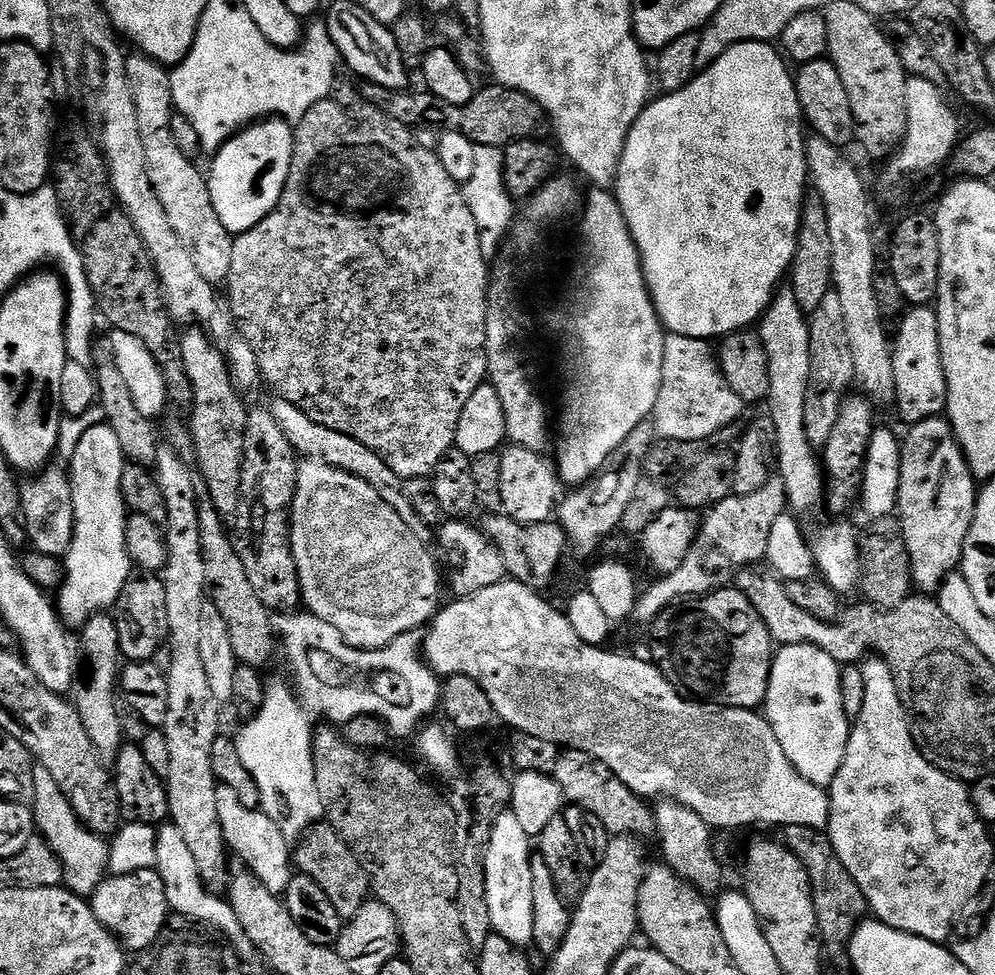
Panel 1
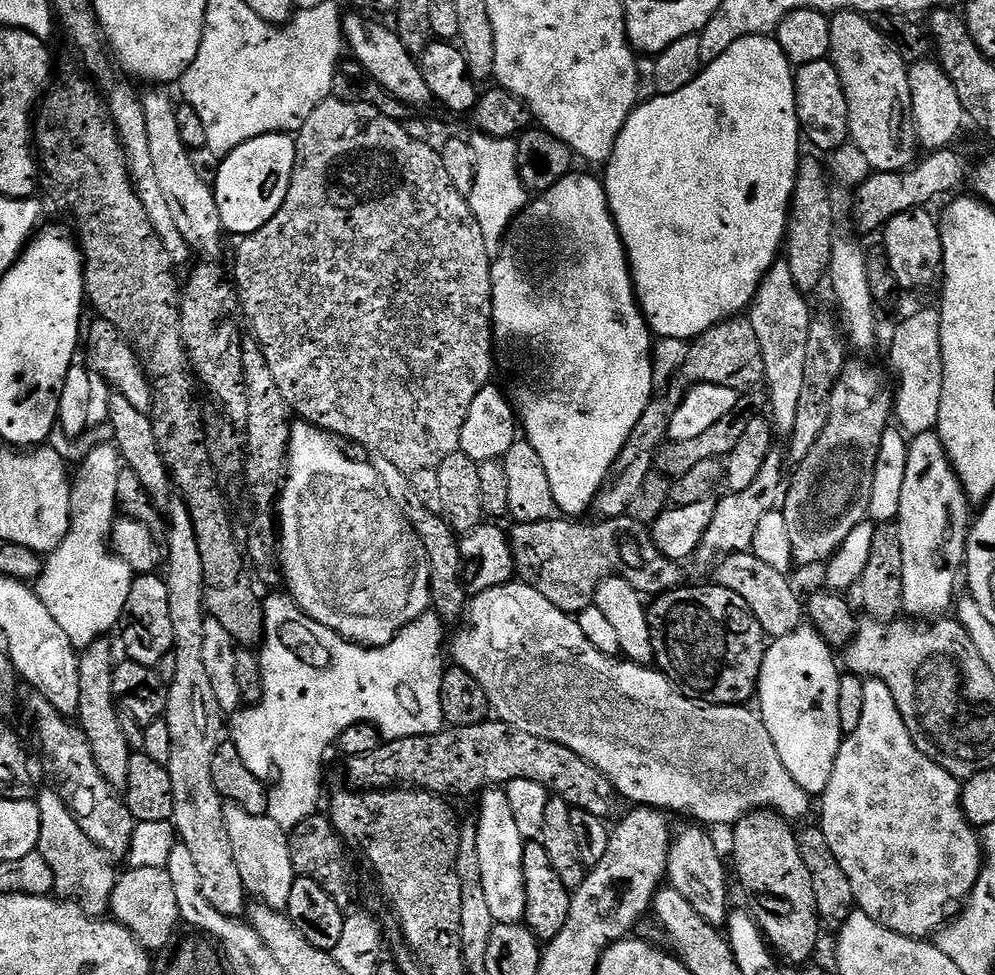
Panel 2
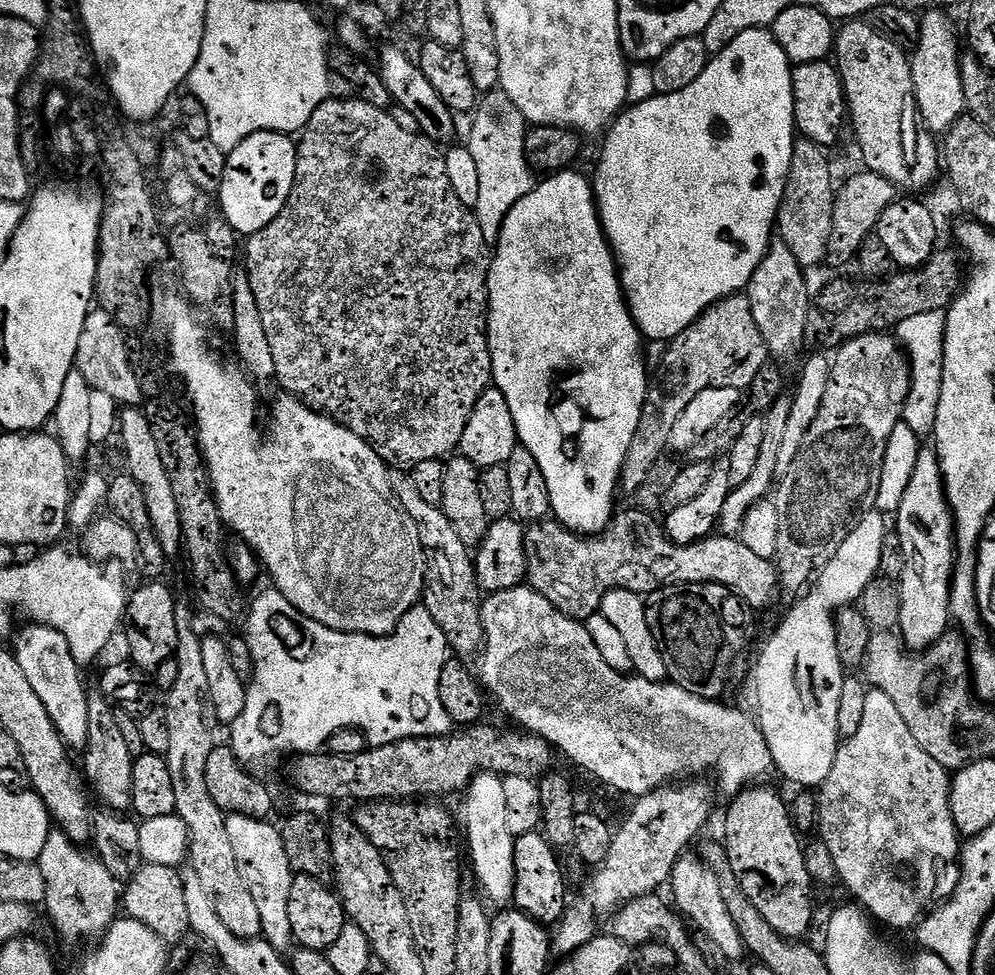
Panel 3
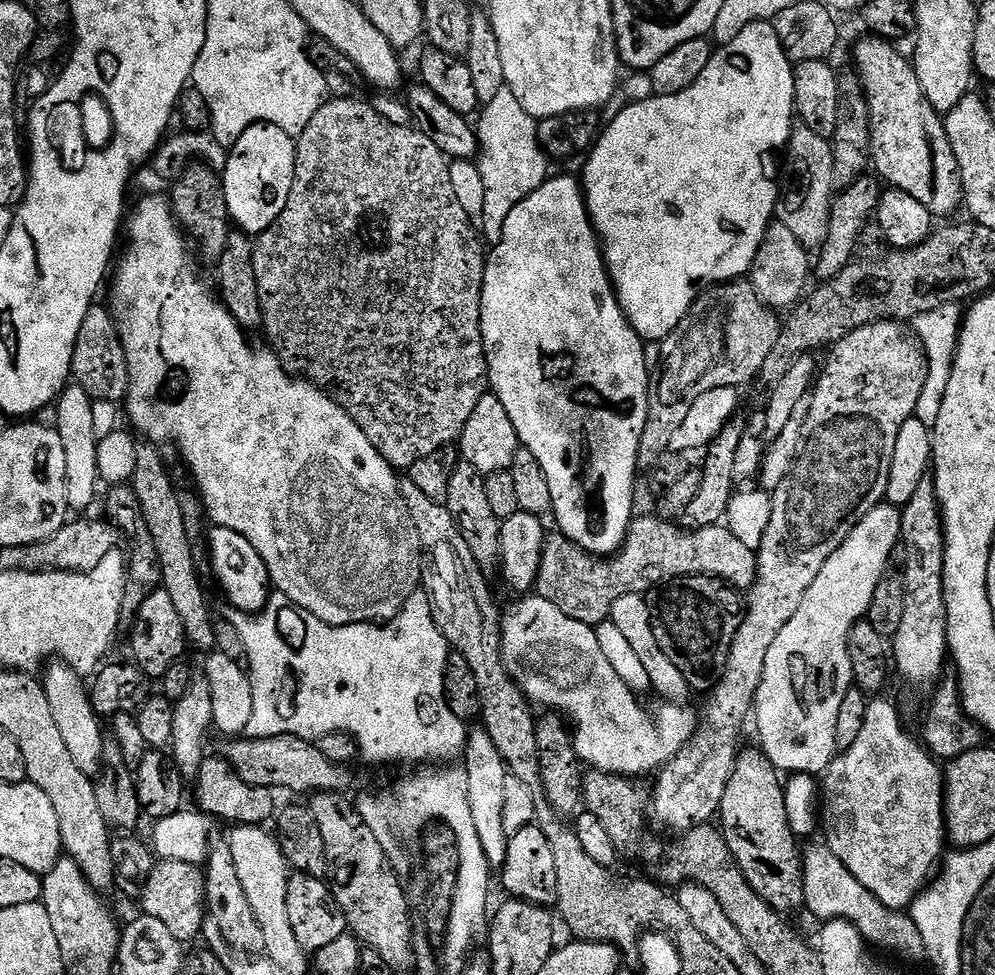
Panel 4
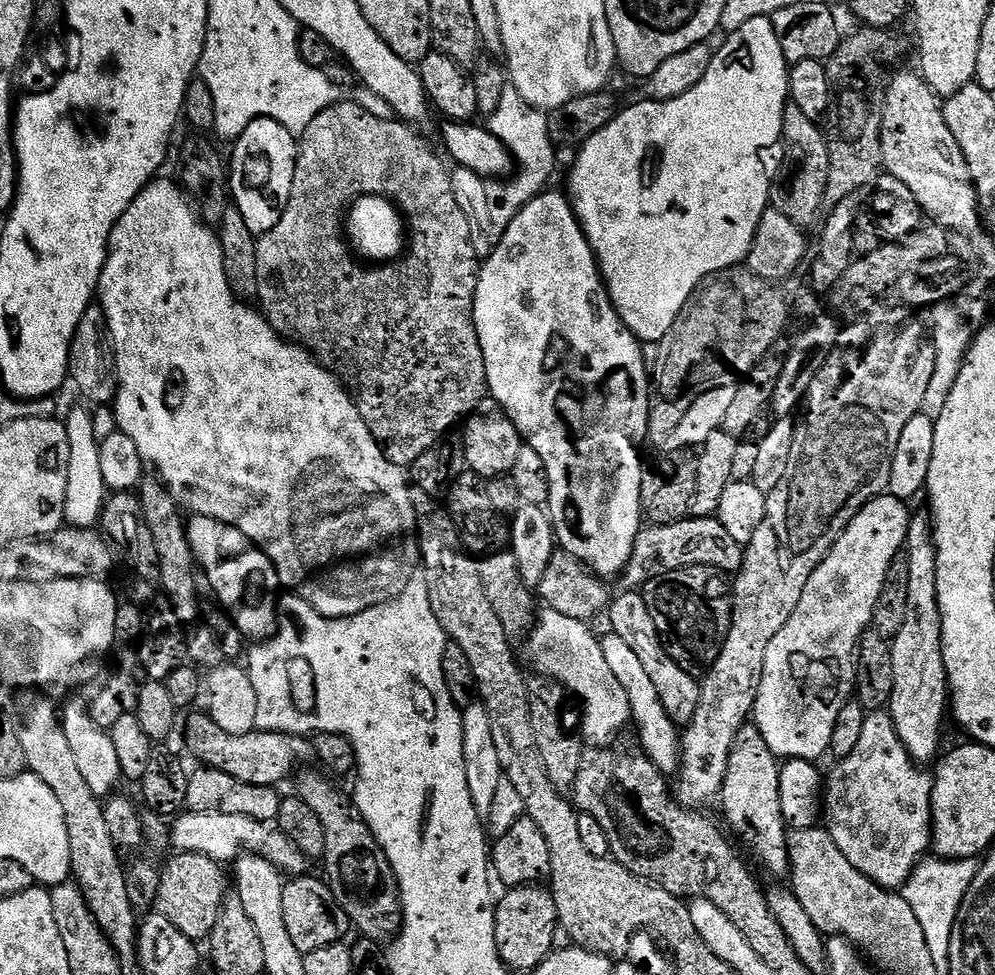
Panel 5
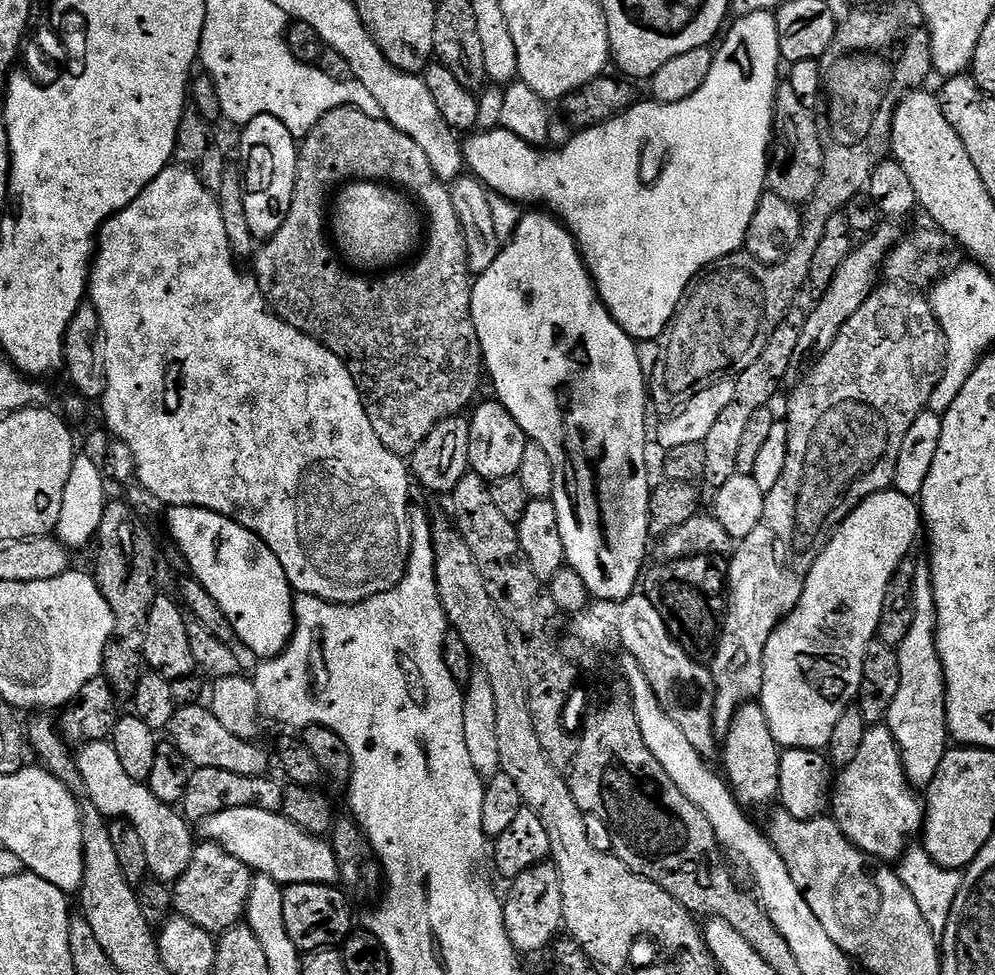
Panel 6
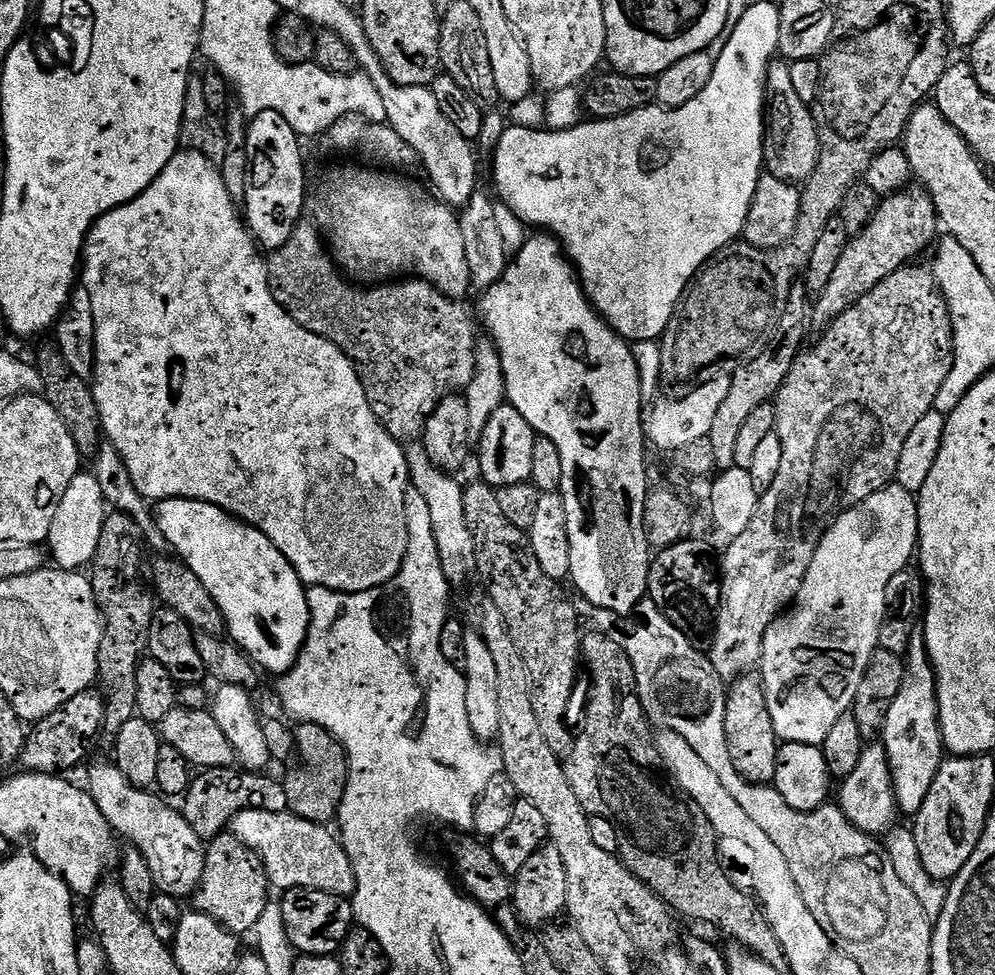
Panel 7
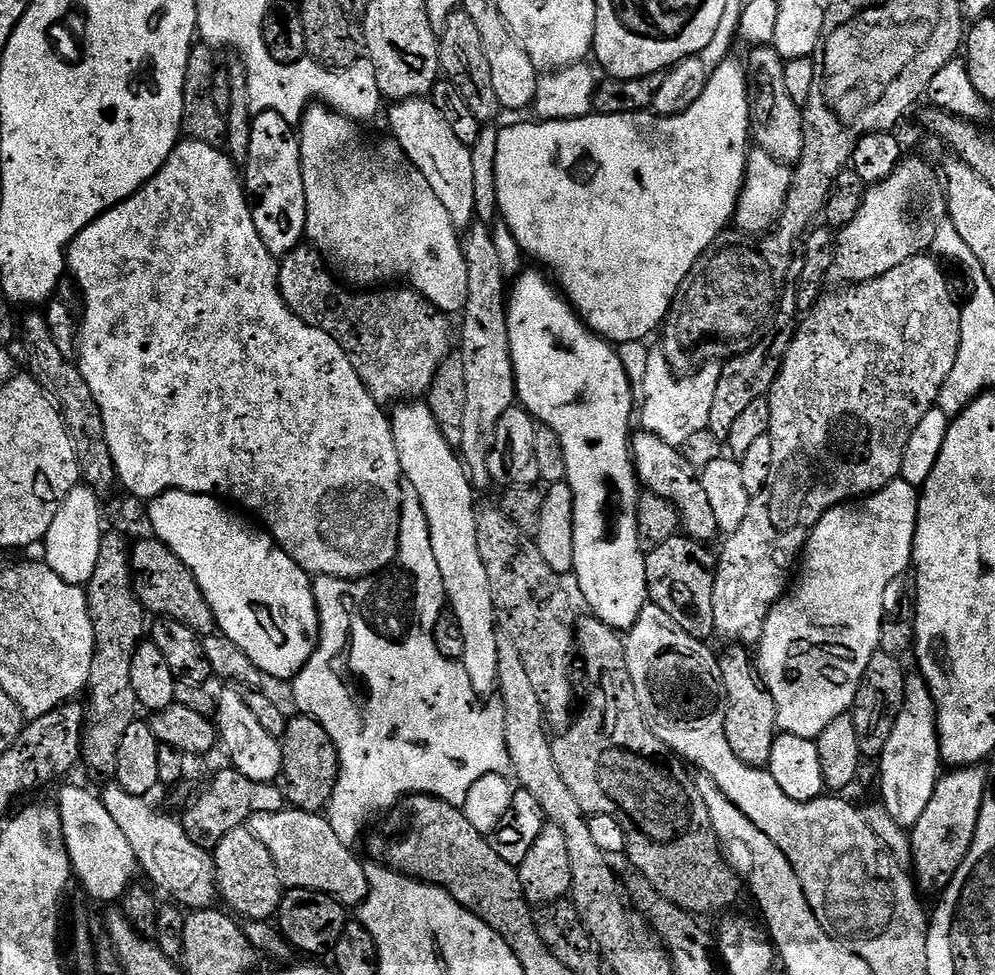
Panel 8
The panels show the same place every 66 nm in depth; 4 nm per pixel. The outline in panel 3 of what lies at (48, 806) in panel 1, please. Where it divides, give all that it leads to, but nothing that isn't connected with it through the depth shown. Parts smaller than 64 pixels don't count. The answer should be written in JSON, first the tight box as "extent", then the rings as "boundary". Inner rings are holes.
{"extent":[38,830,122,944],"boundary":[[[54,830],[46,838],[38,861],[42,876],[46,878],[43,911],[48,911],[57,934],[72,944],[103,937],[122,912],[121,881],[116,880],[91,851],[84,851],[88,850],[75,844],[64,831]]]}

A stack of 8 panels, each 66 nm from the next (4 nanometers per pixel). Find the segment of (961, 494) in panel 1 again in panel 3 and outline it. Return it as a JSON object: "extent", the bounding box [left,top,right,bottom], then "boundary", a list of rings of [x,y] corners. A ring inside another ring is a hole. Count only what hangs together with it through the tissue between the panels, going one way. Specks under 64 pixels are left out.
{"extent":[894,447,956,652],"boundary":[[[935,447],[920,449],[918,466],[914,466],[914,475],[910,478],[906,494],[902,494],[902,506],[894,513],[894,532],[900,537],[902,561],[898,575],[902,602],[898,635],[904,641],[905,649],[924,652],[949,631],[952,572],[956,569],[956,519],[952,517]]]}

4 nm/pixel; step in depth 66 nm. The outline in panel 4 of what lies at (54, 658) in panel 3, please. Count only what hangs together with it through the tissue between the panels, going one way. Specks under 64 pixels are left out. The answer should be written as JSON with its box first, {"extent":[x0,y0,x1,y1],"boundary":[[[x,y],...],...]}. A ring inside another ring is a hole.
{"extent":[42,662,106,777],"boundary":[[[63,662],[49,663],[43,672],[42,683],[46,690],[46,699],[50,702],[54,722],[62,733],[62,738],[65,740],[67,748],[70,749],[70,754],[74,757],[74,763],[78,765],[78,770],[95,777],[104,763],[106,734],[100,730],[102,720],[92,705],[89,685],[86,683],[85,677],[79,676],[69,664]]]}

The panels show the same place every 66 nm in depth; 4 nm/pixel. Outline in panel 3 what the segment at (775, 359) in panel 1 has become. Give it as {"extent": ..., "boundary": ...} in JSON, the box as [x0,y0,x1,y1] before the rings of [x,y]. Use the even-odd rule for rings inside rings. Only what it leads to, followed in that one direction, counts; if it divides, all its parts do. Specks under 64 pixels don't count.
{"extent":[746,239,810,360],"boundary":[[[773,239],[766,254],[754,270],[754,278],[746,289],[746,298],[752,307],[754,322],[762,330],[764,345],[769,353],[780,360],[788,360],[803,344],[806,344],[806,322],[810,307],[808,284],[804,281],[805,269],[801,268],[798,258],[784,240]]]}

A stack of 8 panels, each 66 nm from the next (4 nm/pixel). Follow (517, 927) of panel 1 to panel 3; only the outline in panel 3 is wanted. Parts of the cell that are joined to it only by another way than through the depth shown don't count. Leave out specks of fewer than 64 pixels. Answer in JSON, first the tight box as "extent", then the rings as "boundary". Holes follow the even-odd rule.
{"extent":[462,772,516,906],"boundary":[[[480,772],[468,784],[464,798],[462,828],[466,833],[467,855],[468,852],[472,855],[472,868],[476,871],[476,880],[484,887],[483,895],[489,901],[492,899],[494,903],[500,904],[496,906],[511,905],[516,881],[514,878],[516,837],[510,834],[508,824],[504,777],[499,776],[497,772]]]}

